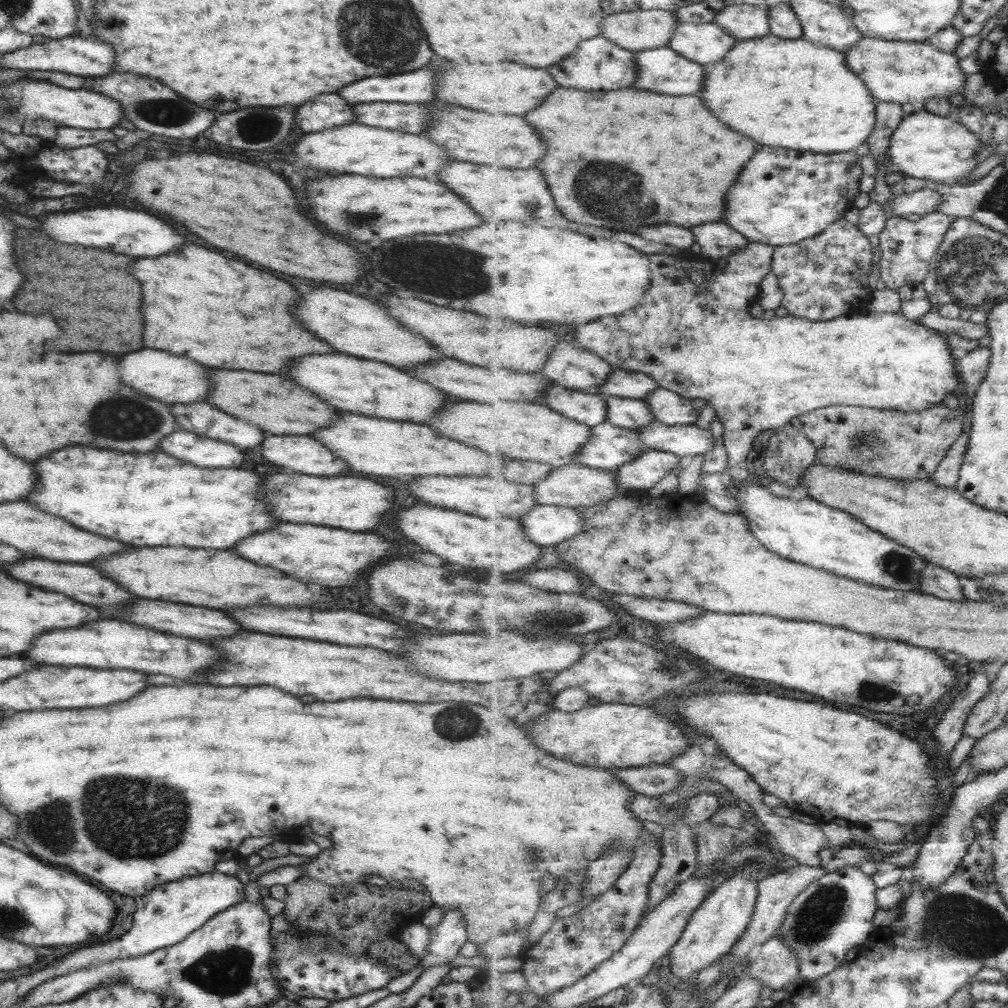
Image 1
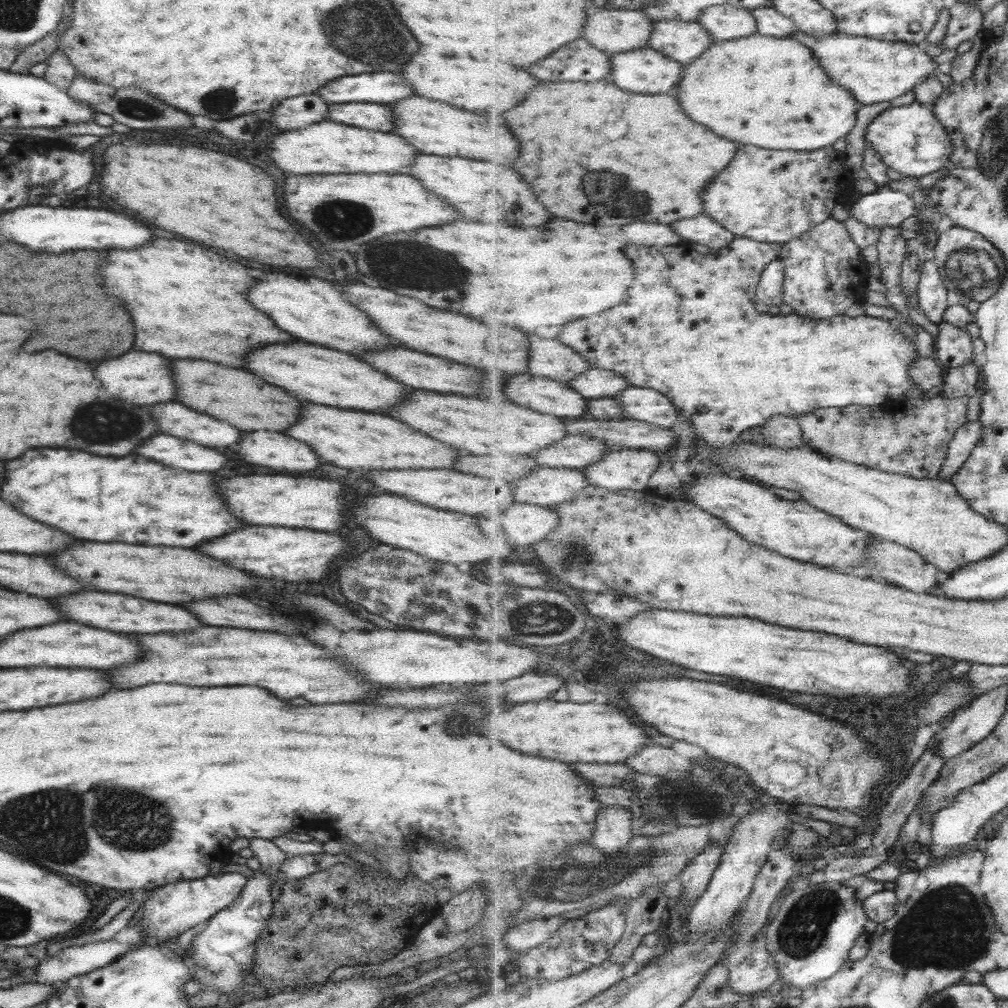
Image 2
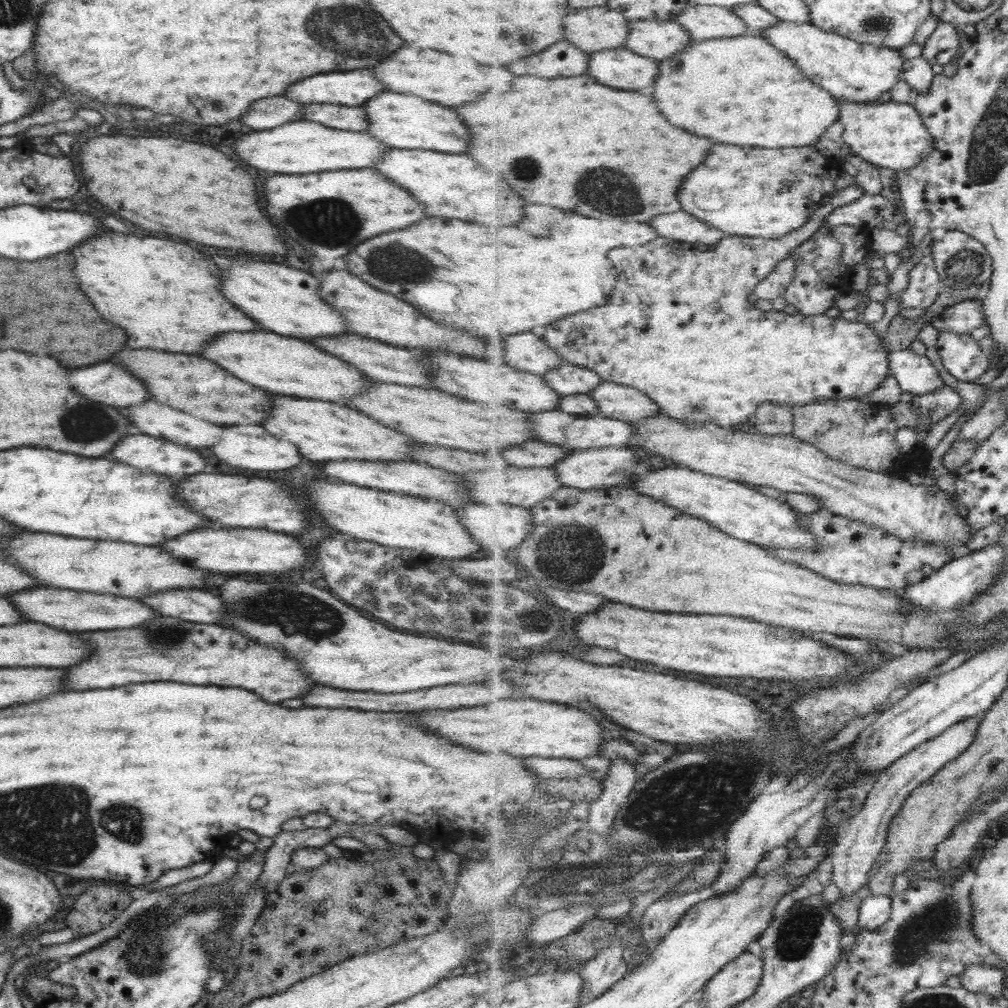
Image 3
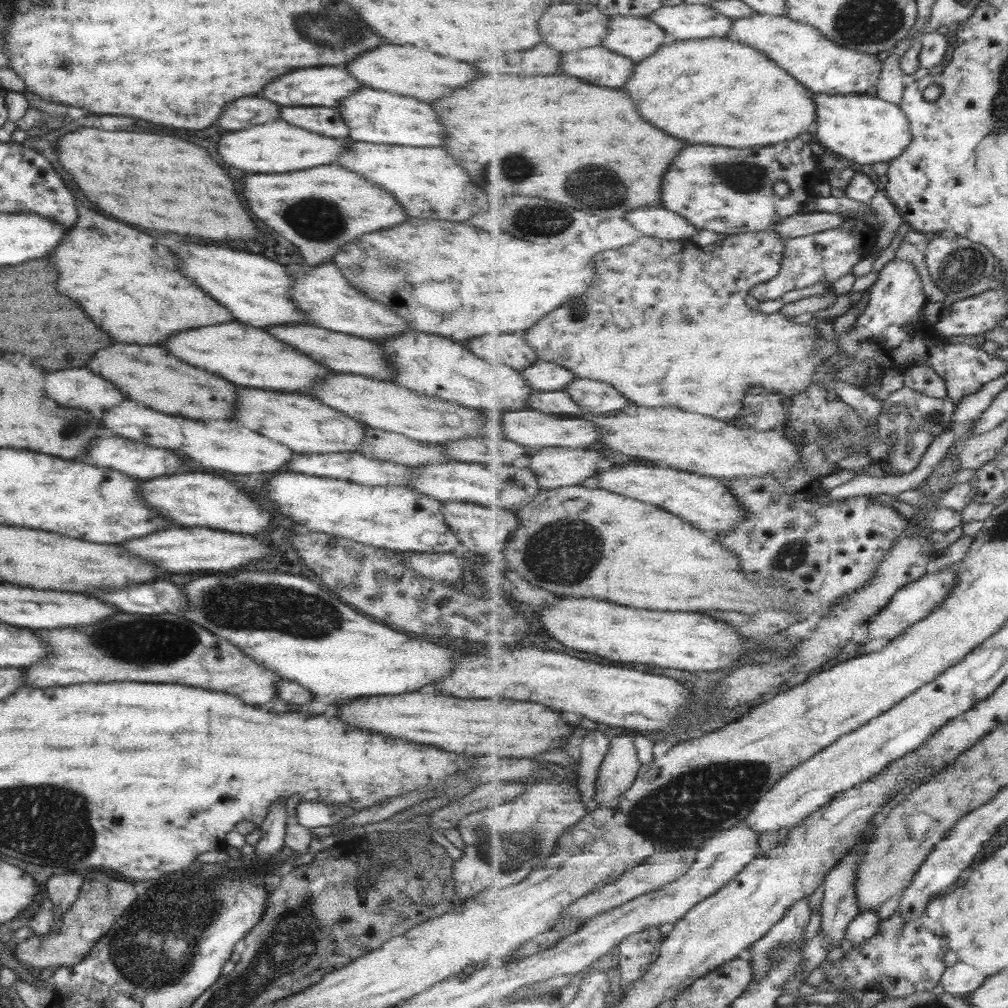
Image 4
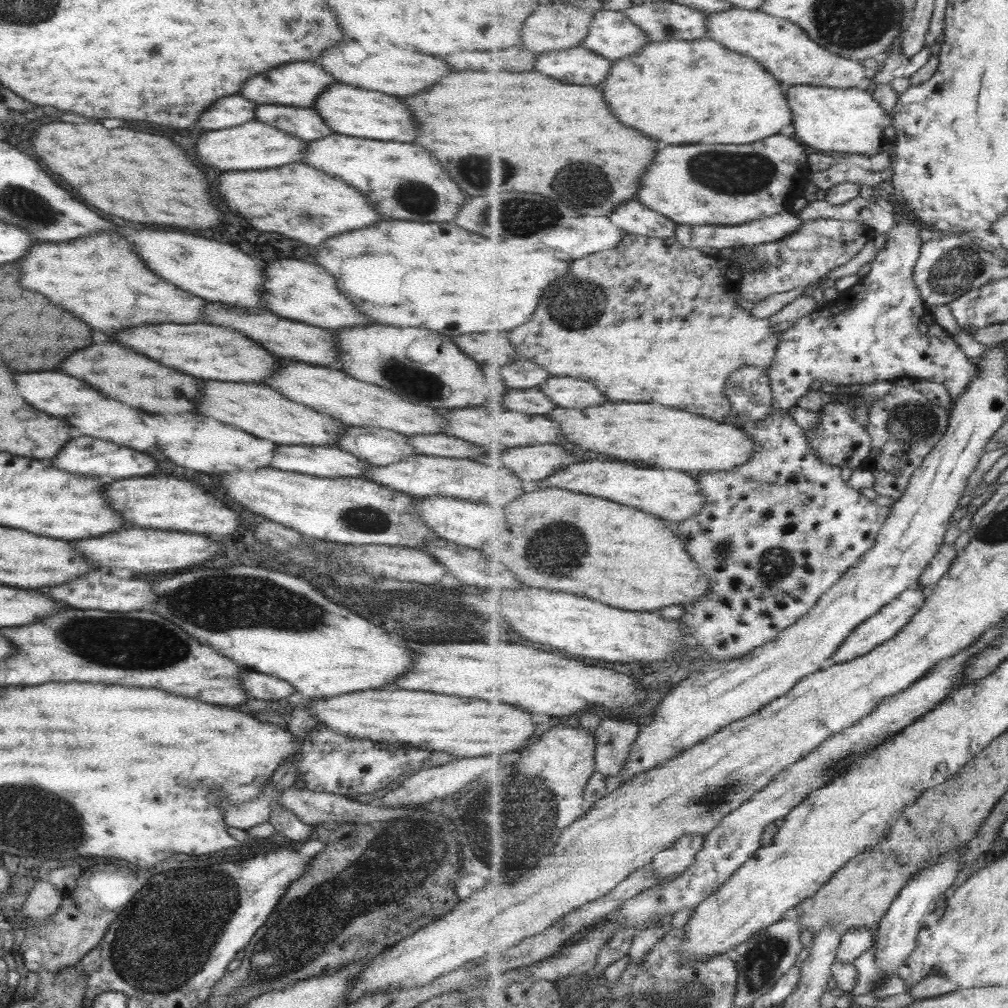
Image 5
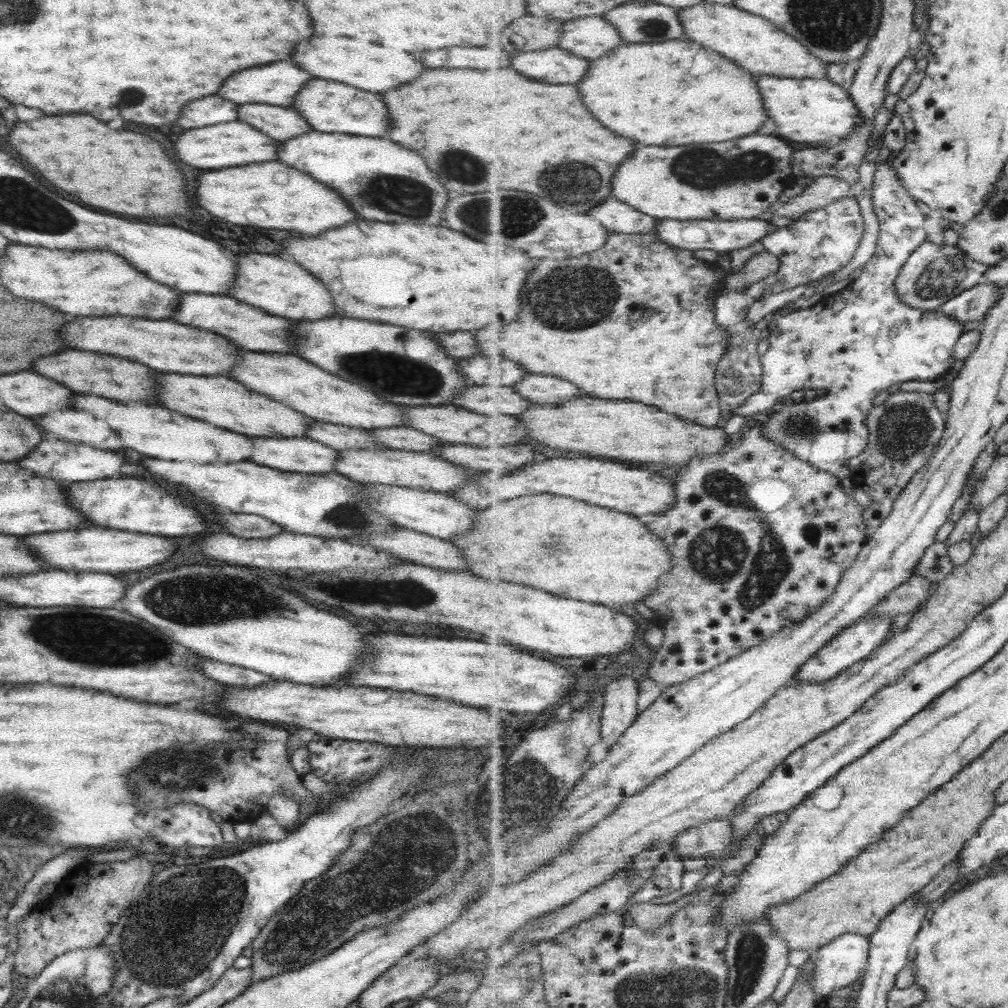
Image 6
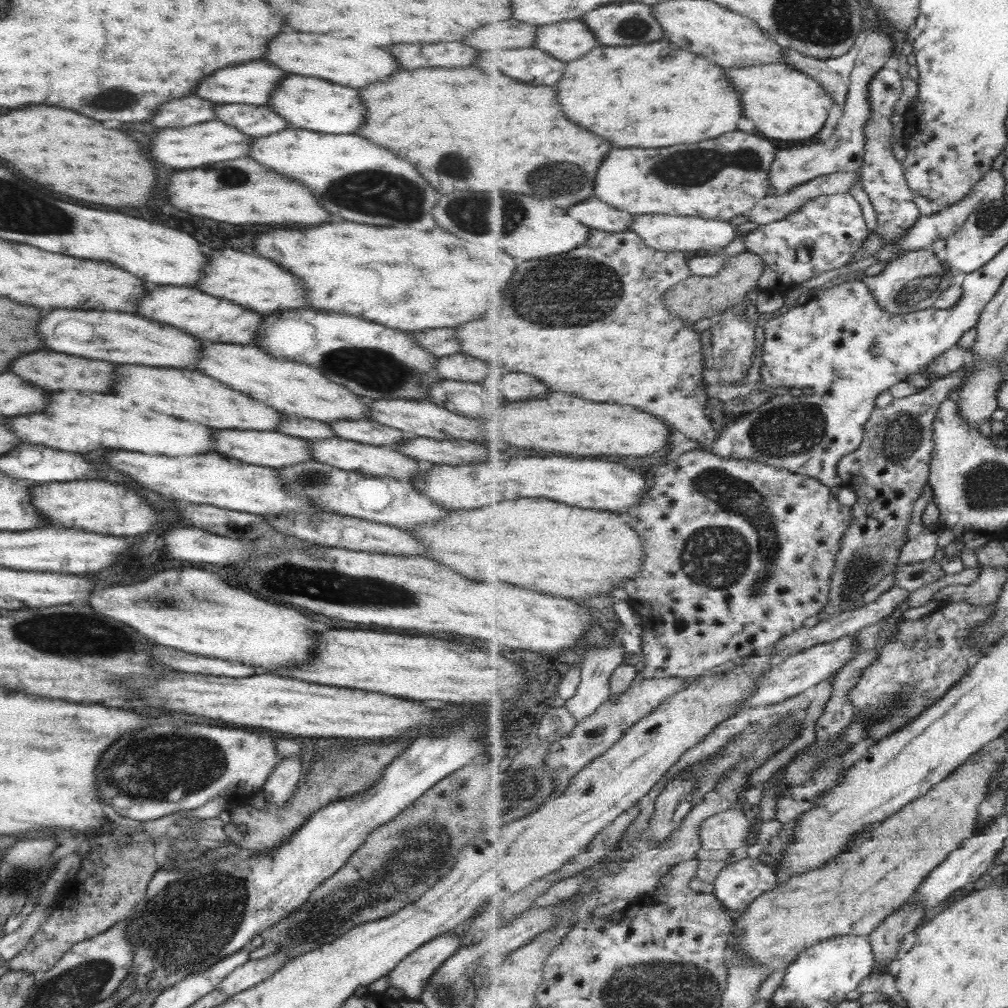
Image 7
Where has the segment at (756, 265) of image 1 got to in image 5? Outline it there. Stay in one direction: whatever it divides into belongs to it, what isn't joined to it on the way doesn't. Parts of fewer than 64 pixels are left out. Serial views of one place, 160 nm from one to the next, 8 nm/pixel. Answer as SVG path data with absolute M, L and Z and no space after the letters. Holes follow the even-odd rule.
M626 234L623 240L612 249L589 255L581 260L571 261L573 268L569 276L565 276L565 280L559 280L553 288L549 288L549 292L545 292L545 300L541 300L541 308L537 310L537 316L533 316L529 324L515 328L507 335L516 345L520 359L540 364L555 376L572 376L593 382L611 401L659 403L668 407L685 409L687 412L700 413L701 416L721 422L731 412L732 407L732 401L729 400L725 390L725 378L729 378L741 367L757 367L768 372L777 362L777 347L780 346L780 334L783 332L783 330L773 328L772 321L768 318L757 318L752 315L751 311L745 310L736 302L736 296L740 294L741 283L745 276L754 271L744 267L744 260L754 259L752 254L755 250L755 245L746 244L736 247L734 256L725 258L699 248L689 248L688 245L681 244L675 236L651 238L640 234Z

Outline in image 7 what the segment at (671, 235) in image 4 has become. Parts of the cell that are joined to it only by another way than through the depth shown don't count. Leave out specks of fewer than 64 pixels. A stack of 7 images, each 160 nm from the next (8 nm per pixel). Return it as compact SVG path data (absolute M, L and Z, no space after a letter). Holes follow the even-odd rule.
M596 195L581 204L567 209L569 216L580 220L591 229L606 230L606 232L623 232L632 230L634 216L603 202Z

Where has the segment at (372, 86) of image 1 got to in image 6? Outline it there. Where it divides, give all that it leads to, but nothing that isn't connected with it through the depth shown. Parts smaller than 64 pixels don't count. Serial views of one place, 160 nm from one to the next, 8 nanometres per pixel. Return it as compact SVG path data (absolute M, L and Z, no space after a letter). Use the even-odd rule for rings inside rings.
M279 60L273 64L263 64L263 66L255 66L249 70L241 70L231 74L225 84L221 84L221 88L217 88L217 96L233 102L233 104L247 104L247 102L255 102L255 104L269 104L269 106L283 106L287 108L291 98L295 96L295 92L299 90L299 86L303 82L307 82L311 76L303 70L299 70L291 60Z

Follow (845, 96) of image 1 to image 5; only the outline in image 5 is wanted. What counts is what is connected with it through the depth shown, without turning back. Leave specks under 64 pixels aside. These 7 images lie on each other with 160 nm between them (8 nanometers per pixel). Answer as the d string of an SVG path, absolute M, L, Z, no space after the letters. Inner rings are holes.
M709 38L649 42L641 48L637 54L620 58L616 60L612 66L611 76L599 86L599 88L605 92L605 99L607 99L609 108L613 108L613 112L617 112L617 118L619 118L621 122L629 124L631 128L637 128L637 130L645 132L647 136L651 134L655 140L661 140L661 142L667 142L667 144L697 144L697 142L703 142L703 144L717 144L717 142L719 142L719 144L753 144L757 143L757 140L767 138L767 136L779 134L779 130L781 130L783 126L789 126L793 124L793 120L795 120L793 108L789 105L788 90L786 90L786 85L783 84L783 82L773 77L773 74L769 73L769 70L765 69L765 66L759 64L759 61L753 57L735 52L724 44Z

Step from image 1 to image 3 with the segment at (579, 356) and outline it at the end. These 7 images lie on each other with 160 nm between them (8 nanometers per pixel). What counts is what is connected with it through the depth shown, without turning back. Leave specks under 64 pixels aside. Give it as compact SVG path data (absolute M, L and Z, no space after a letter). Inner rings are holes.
M531 332L507 336L504 344L505 362L521 371L545 376L565 362L543 336Z

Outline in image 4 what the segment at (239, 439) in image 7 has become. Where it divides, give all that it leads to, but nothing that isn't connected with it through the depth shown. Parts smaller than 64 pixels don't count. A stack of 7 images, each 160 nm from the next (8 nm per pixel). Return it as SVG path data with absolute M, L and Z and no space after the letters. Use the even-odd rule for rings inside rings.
M357 451L335 452L335 454L301 454L287 462L289 472L349 481L363 486L408 486L408 476L412 467L385 462L363 456Z

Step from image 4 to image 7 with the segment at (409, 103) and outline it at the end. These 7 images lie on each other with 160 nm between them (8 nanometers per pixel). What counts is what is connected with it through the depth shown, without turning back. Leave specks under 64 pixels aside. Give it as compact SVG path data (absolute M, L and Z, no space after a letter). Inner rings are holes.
M285 76L281 84L277 84L277 90L269 94L267 106L277 112L289 126L293 128L305 128L311 132L321 134L353 134L359 124L363 122L363 106L357 100L357 90L343 88L337 84L329 84L319 78L309 76Z

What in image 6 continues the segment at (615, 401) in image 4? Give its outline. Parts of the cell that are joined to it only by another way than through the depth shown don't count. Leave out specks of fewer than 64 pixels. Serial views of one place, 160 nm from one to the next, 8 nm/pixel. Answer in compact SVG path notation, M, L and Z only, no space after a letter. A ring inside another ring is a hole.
M529 373L523 380L515 384L514 389L531 402L537 404L561 404L573 398L581 398L581 388L572 381L556 376L539 376Z

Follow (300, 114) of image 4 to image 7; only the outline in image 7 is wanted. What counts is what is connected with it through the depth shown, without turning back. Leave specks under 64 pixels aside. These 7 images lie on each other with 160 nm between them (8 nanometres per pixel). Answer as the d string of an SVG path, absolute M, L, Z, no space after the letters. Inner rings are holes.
M217 104L215 106L215 120L233 126L245 136L269 136L287 128L287 122L281 120L277 114L267 110L265 106L245 106L245 104Z

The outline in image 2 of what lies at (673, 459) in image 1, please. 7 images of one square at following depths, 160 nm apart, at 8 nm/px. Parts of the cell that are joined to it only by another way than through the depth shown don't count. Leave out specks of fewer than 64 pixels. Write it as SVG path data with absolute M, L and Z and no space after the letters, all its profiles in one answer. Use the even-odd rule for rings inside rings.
M612 448L599 462L582 471L593 486L612 491L648 491L649 479L660 467L655 451L635 448Z

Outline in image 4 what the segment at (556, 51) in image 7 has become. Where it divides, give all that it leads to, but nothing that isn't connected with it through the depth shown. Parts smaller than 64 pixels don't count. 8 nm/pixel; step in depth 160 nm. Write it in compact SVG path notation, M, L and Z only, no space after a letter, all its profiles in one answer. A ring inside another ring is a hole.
M615 15L610 20L608 38L602 45L632 61L646 59L671 41L665 29L648 17Z

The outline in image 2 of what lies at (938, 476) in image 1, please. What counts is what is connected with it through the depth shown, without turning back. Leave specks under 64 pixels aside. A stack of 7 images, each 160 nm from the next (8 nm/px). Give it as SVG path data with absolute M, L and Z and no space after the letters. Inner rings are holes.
M980 420L969 421L964 424L953 437L944 462L940 476L943 480L950 480L953 475L967 462L973 449L981 442L983 436L983 425Z

